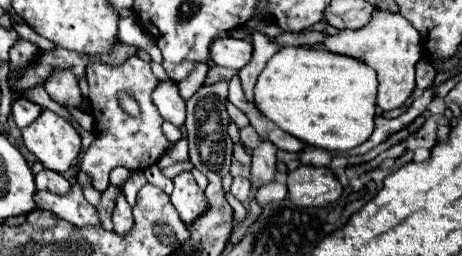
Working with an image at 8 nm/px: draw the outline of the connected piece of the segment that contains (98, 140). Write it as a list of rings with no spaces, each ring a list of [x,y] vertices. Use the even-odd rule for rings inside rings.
[[[139,56],[129,58],[123,66],[117,68],[111,68],[101,62],[91,62],[87,66],[87,84],[89,84],[91,116],[95,118],[95,128],[93,128],[95,138],[89,150],[83,154],[79,162],[79,170],[91,178],[91,186],[97,192],[105,192],[109,188],[109,172],[113,168],[123,166],[131,172],[145,170],[157,164],[173,148],[173,142],[169,142],[161,132],[163,118],[151,100],[151,92],[157,86],[157,78],[151,72],[151,66],[143,62]],[[119,92],[127,92],[137,100],[141,108],[137,116],[129,116],[119,106]]]

